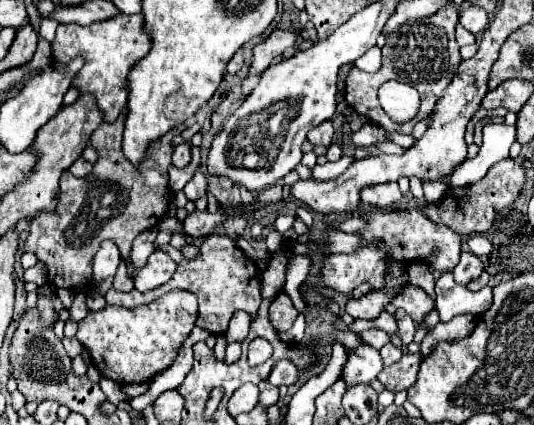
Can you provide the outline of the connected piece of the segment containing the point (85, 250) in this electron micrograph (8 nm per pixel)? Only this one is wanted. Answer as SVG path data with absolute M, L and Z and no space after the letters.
M125 108L117 122L103 122L91 136L91 146L99 150L99 160L87 178L75 178L71 172L61 176L61 192L57 208L53 212L39 212L31 222L31 234L25 242L25 250L33 252L41 262L45 262L49 272L49 282L53 286L83 286L91 282L93 256L103 240L113 240L127 262L127 271L132 276L129 254L131 242L145 228L155 226L169 206L171 190L167 168L171 166L171 138L178 136L187 127L183 122L169 130L161 140L149 146L149 156L141 162L141 168L133 166L121 150L121 136L125 124Z

